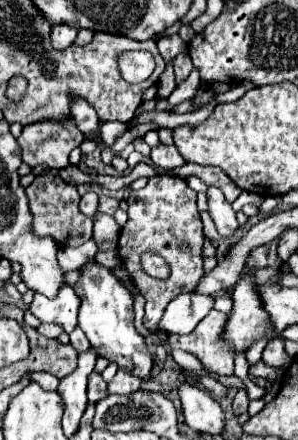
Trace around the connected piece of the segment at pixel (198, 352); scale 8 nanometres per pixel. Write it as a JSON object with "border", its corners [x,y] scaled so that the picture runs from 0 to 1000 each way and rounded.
{"border":[[[705,705],[705,714],[638,759],[570,759],[564,777],[577,791],[651,805],[698,841],[772,855],[785,841],[785,805],[772,791],[732,786],[738,755],[752,750],[758,714]]]}

